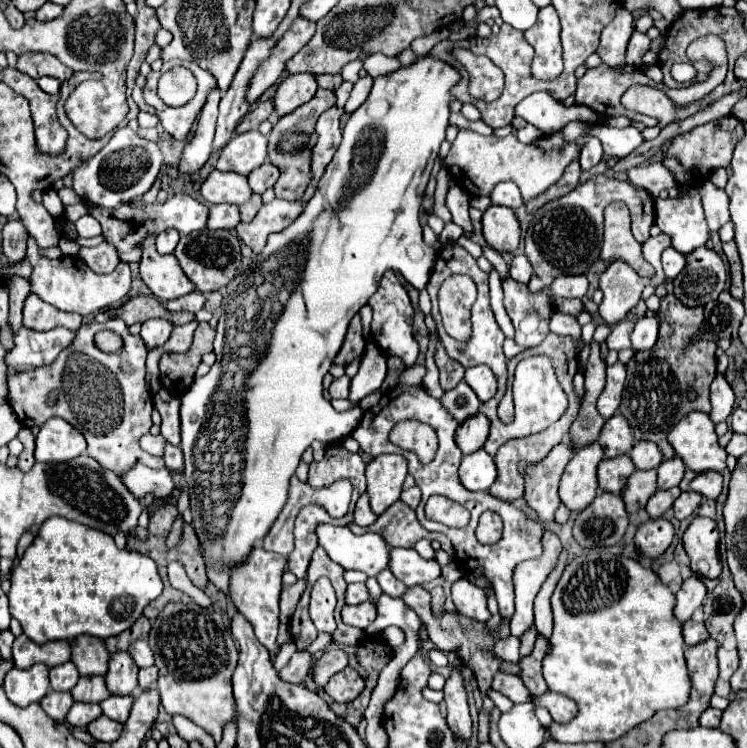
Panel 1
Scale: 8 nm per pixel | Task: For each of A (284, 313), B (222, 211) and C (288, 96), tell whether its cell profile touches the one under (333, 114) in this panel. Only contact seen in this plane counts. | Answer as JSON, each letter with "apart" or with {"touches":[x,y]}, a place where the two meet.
{"A":{"touches":[332,156]},"B":"apart","C":"apart"}

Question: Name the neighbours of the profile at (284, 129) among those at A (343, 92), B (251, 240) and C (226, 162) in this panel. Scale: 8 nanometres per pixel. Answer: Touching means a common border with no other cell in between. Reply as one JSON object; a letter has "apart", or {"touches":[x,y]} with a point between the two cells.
{"A":{"touches":[336,98]},"B":{"touches":[287,199]},"C":{"touches":[266,148]}}

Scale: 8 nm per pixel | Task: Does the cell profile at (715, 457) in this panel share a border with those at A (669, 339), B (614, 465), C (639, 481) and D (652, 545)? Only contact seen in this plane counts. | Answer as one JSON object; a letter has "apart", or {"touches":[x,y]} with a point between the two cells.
{"A":{"touches":[678,422]},"B":"apart","C":"apart","D":"apart"}

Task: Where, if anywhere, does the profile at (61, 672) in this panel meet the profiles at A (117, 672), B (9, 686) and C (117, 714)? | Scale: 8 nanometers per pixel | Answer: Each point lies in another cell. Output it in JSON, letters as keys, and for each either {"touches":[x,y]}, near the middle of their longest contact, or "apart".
{"A":"apart","B":{"touches":[49,679]},"C":"apart"}

